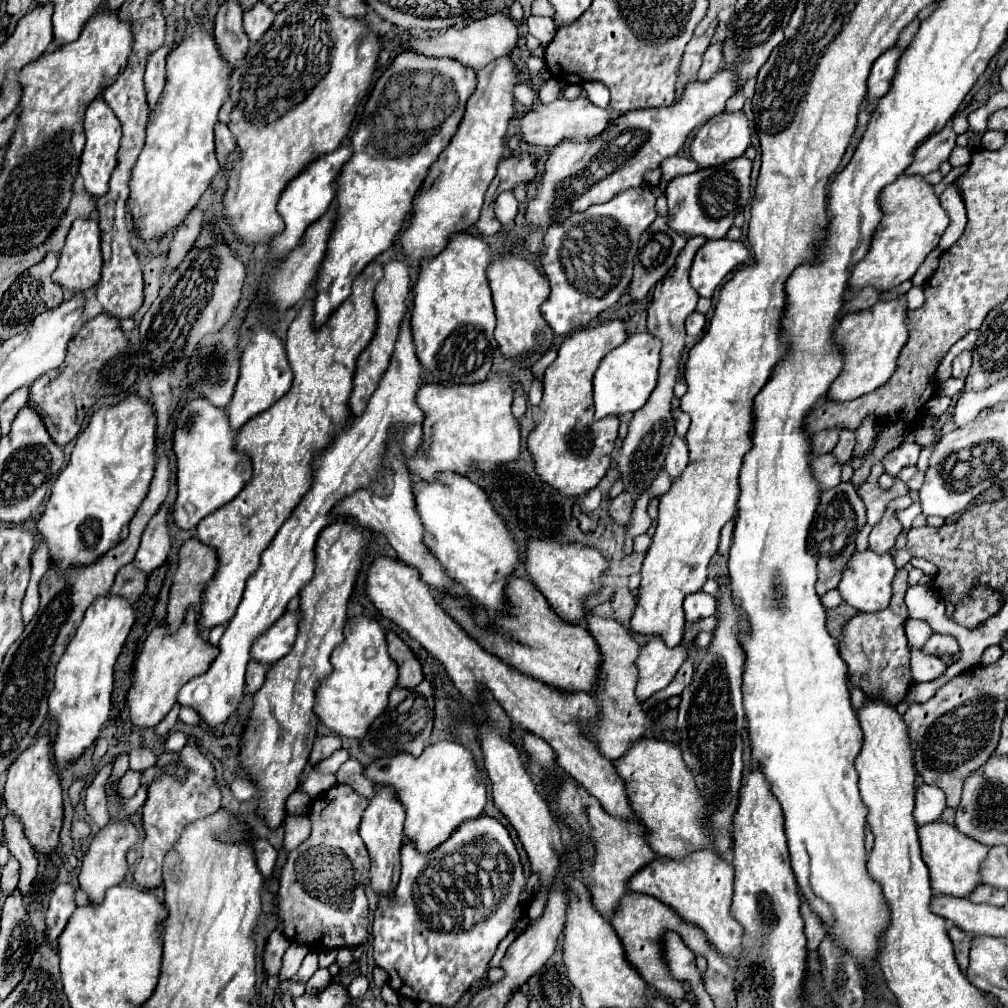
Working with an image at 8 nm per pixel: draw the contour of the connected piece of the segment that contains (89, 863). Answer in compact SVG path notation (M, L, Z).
M120 813L118 819L112 819L104 829L100 829L96 833L96 837L92 839L84 859L82 859L82 867L80 867L80 875L78 875L78 885L80 889L88 895L90 903L98 903L100 899L104 899L104 893L108 887L122 883L128 865L126 865L126 853L142 839L142 833L138 827L132 825L132 821Z

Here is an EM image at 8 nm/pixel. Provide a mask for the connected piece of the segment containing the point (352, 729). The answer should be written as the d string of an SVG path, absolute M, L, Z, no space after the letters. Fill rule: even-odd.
M358 615L348 619L344 627L344 641L330 655L334 669L316 689L314 713L332 733L360 739L388 705L388 693L396 687L398 667L386 651L386 637L378 621Z

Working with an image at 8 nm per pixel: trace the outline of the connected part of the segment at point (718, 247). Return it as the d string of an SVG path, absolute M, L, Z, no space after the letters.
M718 239L704 243L694 255L690 269L690 283L700 297L712 297L722 279L750 257L748 249L740 241Z

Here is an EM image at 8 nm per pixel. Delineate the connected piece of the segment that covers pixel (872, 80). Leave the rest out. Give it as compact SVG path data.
M892 47L876 59L876 63L872 65L870 77L868 77L868 95L866 95L866 99L880 99L882 95L886 95L886 91L890 89L892 77L896 73L896 63L898 63L900 55L902 55L902 51Z

